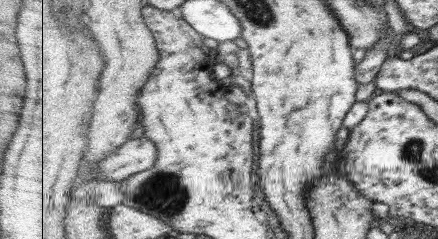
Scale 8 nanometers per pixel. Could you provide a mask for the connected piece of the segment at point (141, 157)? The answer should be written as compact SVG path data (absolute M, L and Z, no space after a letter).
M147 137L128 140L120 149L108 154L99 165L97 180L121 182L130 175L148 171L159 159L159 148Z

